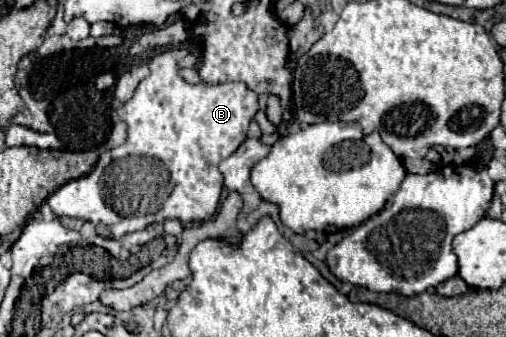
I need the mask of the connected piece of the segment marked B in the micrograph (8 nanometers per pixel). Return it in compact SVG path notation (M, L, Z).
M185 48L164 50L148 62L150 76L140 82L132 100L118 110L118 116L128 124L126 142L102 154L88 176L66 182L46 200L54 216L90 220L96 224L100 236L104 238L122 238L124 234L144 230L148 224L164 222L166 218L202 222L214 216L224 182L218 164L246 140L248 124L258 112L258 94L244 82L230 82L220 86L184 82L178 76L178 60L187 51Z

